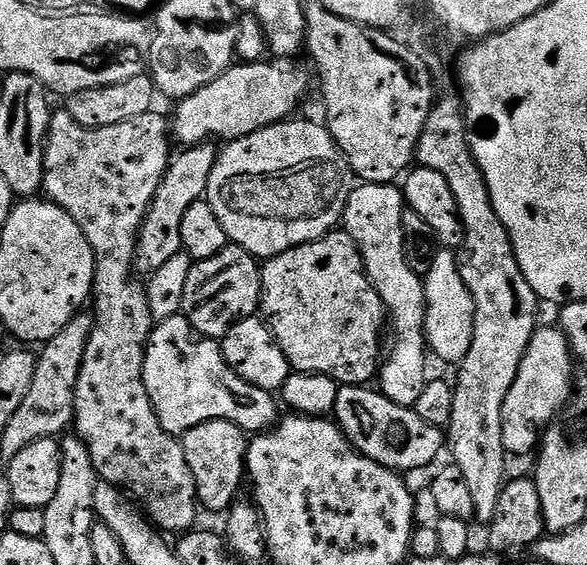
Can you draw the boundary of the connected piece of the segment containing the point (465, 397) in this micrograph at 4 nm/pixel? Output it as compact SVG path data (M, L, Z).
M438 98L434 102L431 113L427 117L427 125L423 127L423 133L419 137L419 145L417 146L416 162L427 169L435 169L435 173L443 173L443 177L447 177L447 185L451 185L451 193L455 193L455 201L459 205L459 217L465 226L465 241L463 244L464 250L469 250L466 253L465 259L460 260L461 276L467 285L467 289L471 293L471 297L475 301L475 329L473 330L473 340L471 341L471 349L467 349L467 357L462 359L459 364L457 379L455 378L455 409L451 409L451 421L447 428L447 447L453 450L452 462L459 469L463 469L463 477L467 481L467 485L471 488L471 501L473 502L473 513L476 522L481 522L481 525L488 525L495 517L495 505L499 505L499 497L501 496L501 488L506 482L507 474L505 475L505 459L507 452L503 443L503 403L507 400L507 393L511 392L511 387L515 385L515 379L520 369L520 362L523 361L524 353L527 351L528 345L531 344L532 335L537 331L539 320L537 320L537 306L539 300L535 289L531 289L531 285L527 281L527 277L523 277L523 269L519 269L519 261L515 257L515 249L511 245L511 237L507 233L507 229L503 225L503 221L499 221L499 213L495 213L493 202L489 196L487 189L487 181L485 175L479 169L479 165L473 156L473 145L471 142L471 127L467 122L467 112L464 102L460 98L457 99L441 99Z

